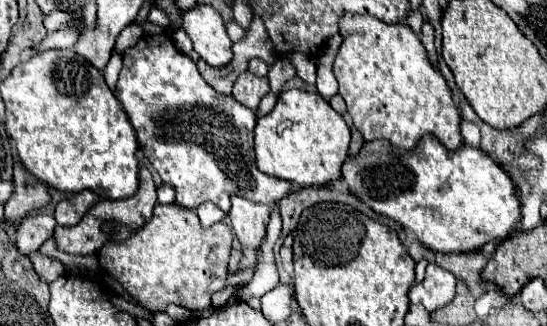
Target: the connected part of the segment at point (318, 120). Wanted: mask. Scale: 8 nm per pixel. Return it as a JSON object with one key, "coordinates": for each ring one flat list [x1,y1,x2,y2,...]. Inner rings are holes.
{"coordinates":[[283,90,279,94,279,102,275,104,275,108,267,116,259,118,257,124,255,124,257,168,263,174,289,180,297,186,323,186,323,184,337,180,341,176,341,164,347,158,349,140,351,140,349,126,345,124,343,116,339,112,335,112,323,96,307,92,307,90],[281,122,289,122,289,124,287,124,285,130,277,132]]}

